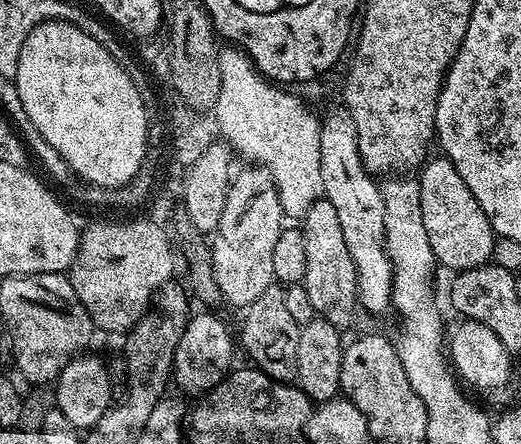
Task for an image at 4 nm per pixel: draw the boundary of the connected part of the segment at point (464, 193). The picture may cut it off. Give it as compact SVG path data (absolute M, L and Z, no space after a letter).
M445 156L437 157L431 157L417 175L420 213L424 216L424 229L428 232L428 244L432 244L435 263L439 267L447 266L450 272L485 266L494 257L496 235L492 224L488 216L484 216L484 208L476 204L476 196L472 196L468 184L464 184L460 172L456 172L454 165Z

